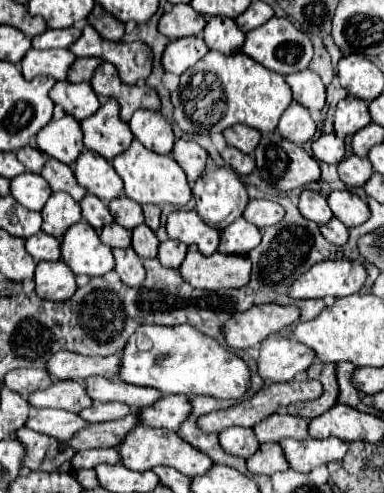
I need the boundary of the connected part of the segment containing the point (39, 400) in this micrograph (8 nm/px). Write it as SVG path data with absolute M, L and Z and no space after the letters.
M54 381L52 387L28 395L28 403L36 409L52 407L80 413L84 407L90 407L84 403L92 403L92 399L88 399L88 391L84 391L80 381Z

